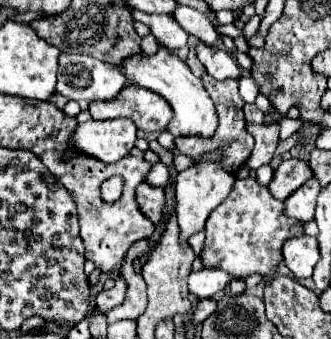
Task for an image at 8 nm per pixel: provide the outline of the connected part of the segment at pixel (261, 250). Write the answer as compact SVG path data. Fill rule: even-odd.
M236 179L230 195L206 219L206 241L200 253L204 267L218 267L236 279L246 279L252 273L262 277L274 275L282 261L282 243L302 233L302 223L284 215L284 203L274 199L270 191L256 179Z

